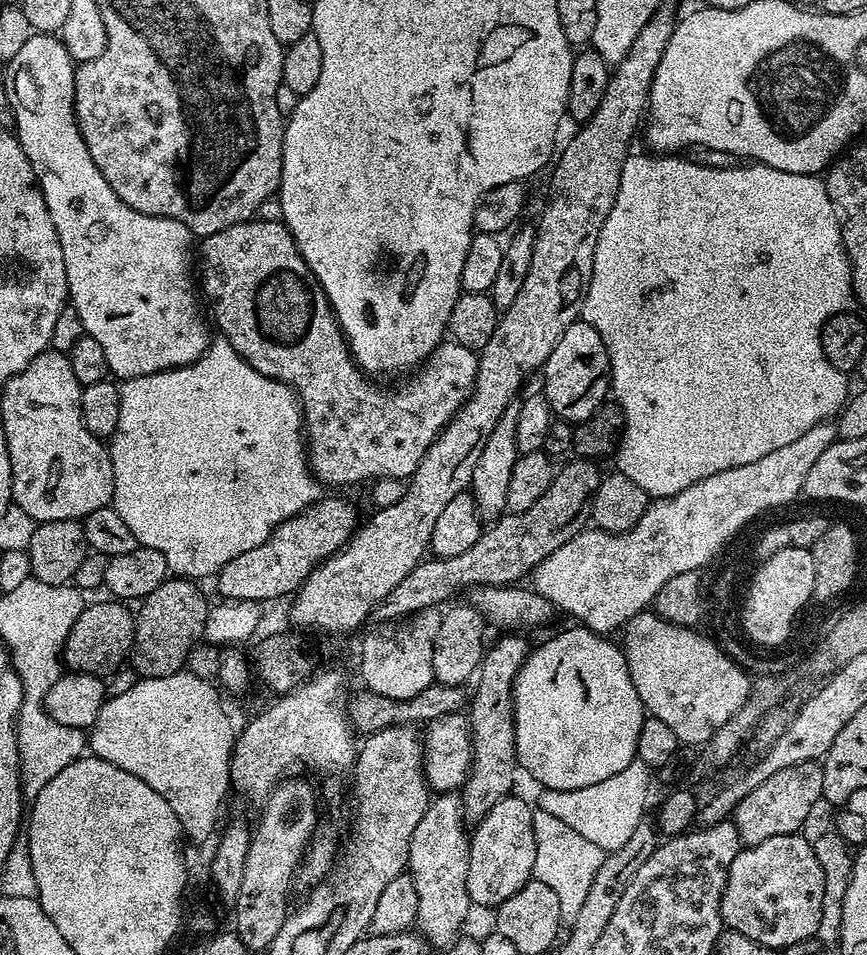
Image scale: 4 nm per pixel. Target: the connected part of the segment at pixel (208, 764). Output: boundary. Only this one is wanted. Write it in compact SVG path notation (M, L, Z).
M181 670L162 678L140 678L117 696L109 695L104 701L98 718L90 729L90 752L99 760L142 778L150 790L162 794L170 802L170 810L180 823L181 833L196 844L211 841L217 835L216 823L220 820L220 807L224 804L224 795L230 792L230 762L232 745L236 742L237 733L232 732L232 720L220 701L221 693L211 688L200 676L189 670Z

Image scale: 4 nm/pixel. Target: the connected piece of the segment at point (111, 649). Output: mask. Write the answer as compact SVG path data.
M103 598L97 604L89 603L78 614L78 622L70 630L66 640L63 663L73 672L88 672L92 676L101 678L107 677L107 672L112 672L120 663L127 661L132 655L132 643L134 642L134 630L136 629L136 617L133 609L127 603L121 602L115 598Z

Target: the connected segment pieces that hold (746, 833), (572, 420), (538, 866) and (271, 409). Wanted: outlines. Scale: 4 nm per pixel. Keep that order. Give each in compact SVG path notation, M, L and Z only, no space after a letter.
M806 761L772 774L766 782L751 790L750 794L738 802L734 813L734 823L741 841L745 845L757 844L778 834L800 832L808 815L816 803L821 803L823 767L817 761Z
M575 320L566 334L558 338L542 369L542 394L552 408L553 417L566 420L573 426L590 418L590 414L594 414L594 410L609 399L611 374L610 358L602 334L598 334L598 330L584 320Z
M537 807L532 813L534 822L534 842L536 857L534 858L534 879L546 882L554 895L558 897L560 915L565 921L572 921L586 902L586 894L590 890L590 882L594 882L594 874L598 874L598 866L602 866L605 853L594 842L582 838L571 826L566 826L562 818L554 818L554 814L546 814L546 810Z
M213 339L204 355L198 357L192 364L130 378L119 385L119 390L118 424L116 432L110 437L112 469L116 472L116 492L112 495L111 507L122 517L122 522L130 526L139 547L158 550L158 554L166 558L166 566L173 577L215 577L220 568L226 566L226 562L230 562L230 558L238 558L238 554L246 554L246 550L262 546L262 542L270 538L270 534L279 524L320 499L322 485L308 466L306 437L302 431L302 413L295 392L280 380L272 380L266 374L258 374L258 370L254 370L250 362L242 359L238 350L234 350L234 346L230 346L227 340Z

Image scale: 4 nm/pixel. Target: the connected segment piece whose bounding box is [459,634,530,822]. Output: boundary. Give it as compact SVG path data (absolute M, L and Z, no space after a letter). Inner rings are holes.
M504 634L496 645L484 653L480 667L474 677L476 693L471 693L470 708L467 713L472 730L472 768L468 779L459 793L460 807L464 809L464 818L468 822L479 822L502 797L513 791L512 779L518 773L516 758L516 723L512 709L512 687L520 667L524 665L530 651L525 637L520 634Z

